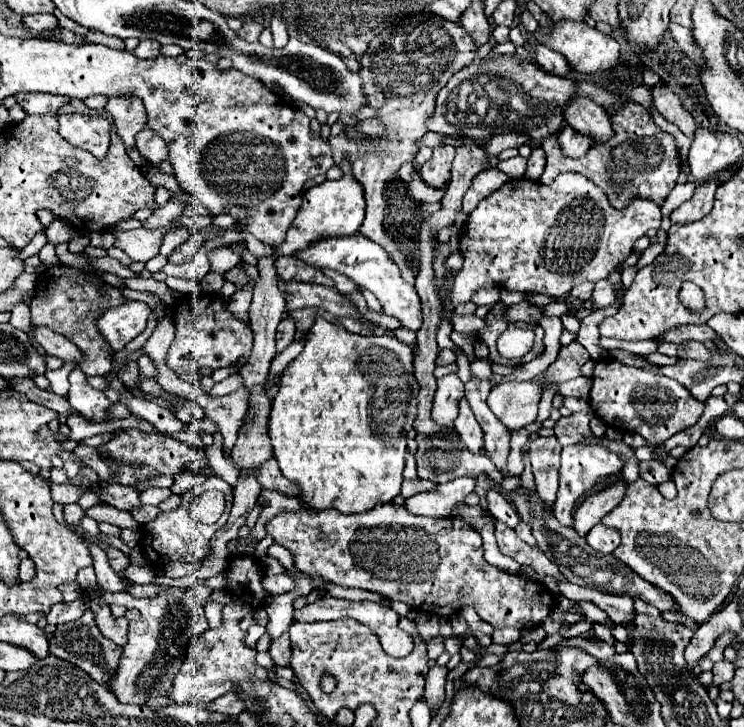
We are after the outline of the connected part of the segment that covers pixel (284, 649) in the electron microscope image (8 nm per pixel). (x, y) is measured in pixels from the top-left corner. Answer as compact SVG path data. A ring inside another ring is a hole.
M280 635L278 639L272 639L270 655L272 655L276 665L288 665L288 659L290 659L290 639L286 635Z

